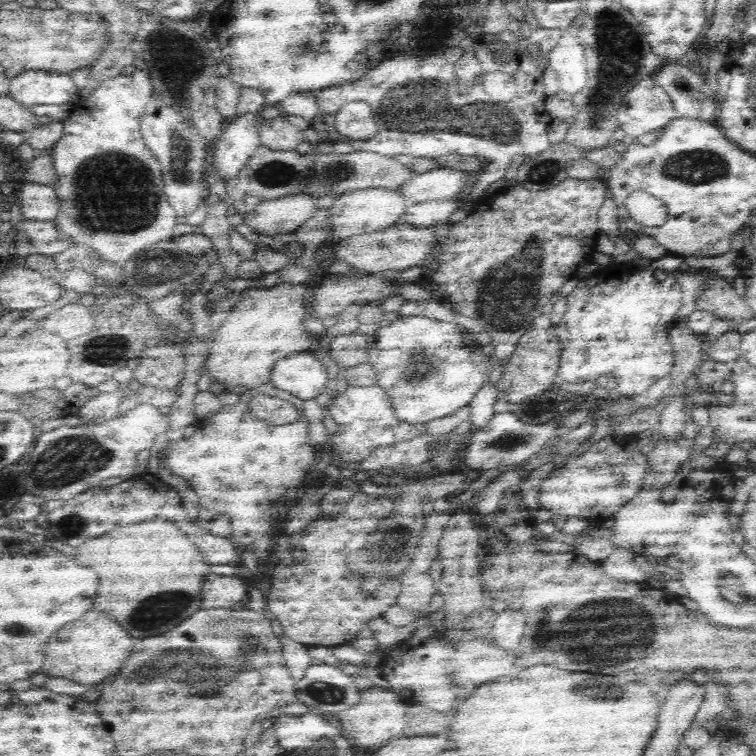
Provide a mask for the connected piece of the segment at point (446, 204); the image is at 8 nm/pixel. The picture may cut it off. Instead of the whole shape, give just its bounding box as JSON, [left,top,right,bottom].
[404,200,458,227]

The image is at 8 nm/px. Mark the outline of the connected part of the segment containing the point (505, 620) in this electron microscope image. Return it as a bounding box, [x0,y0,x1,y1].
[492,609,524,652]

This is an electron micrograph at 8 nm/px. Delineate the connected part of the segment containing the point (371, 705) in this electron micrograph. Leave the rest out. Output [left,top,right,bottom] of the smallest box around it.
[338,688,406,748]

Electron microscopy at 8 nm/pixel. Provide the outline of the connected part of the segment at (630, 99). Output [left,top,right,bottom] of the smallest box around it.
[617,76,678,140]

